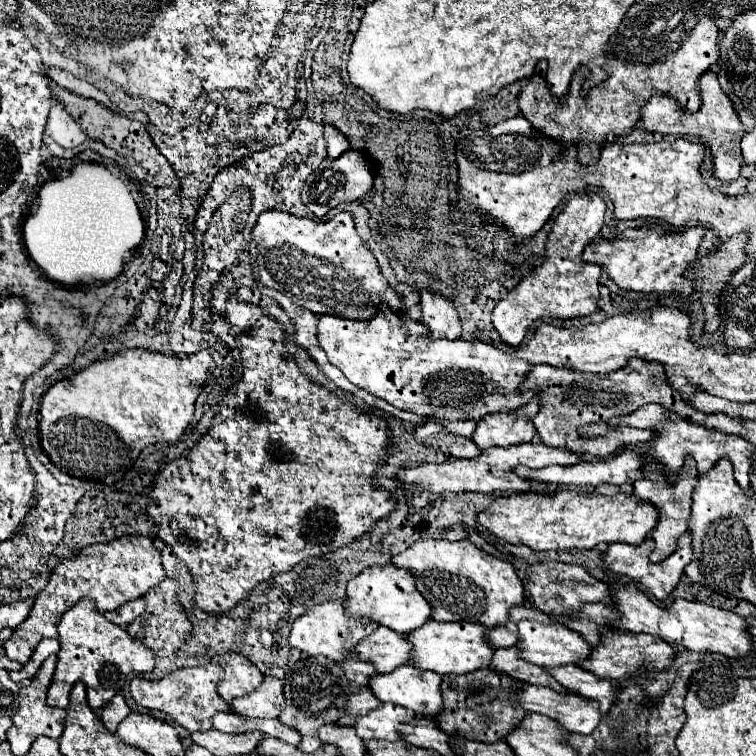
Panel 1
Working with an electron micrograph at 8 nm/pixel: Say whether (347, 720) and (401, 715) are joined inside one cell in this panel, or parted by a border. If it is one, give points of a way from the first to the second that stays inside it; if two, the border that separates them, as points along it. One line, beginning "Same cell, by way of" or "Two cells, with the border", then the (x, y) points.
Two cells, with the border (354, 727), (354, 721), (357, 716), (370, 713), (371, 710), (379, 708), (379, 706), (381, 706), (382, 703)

